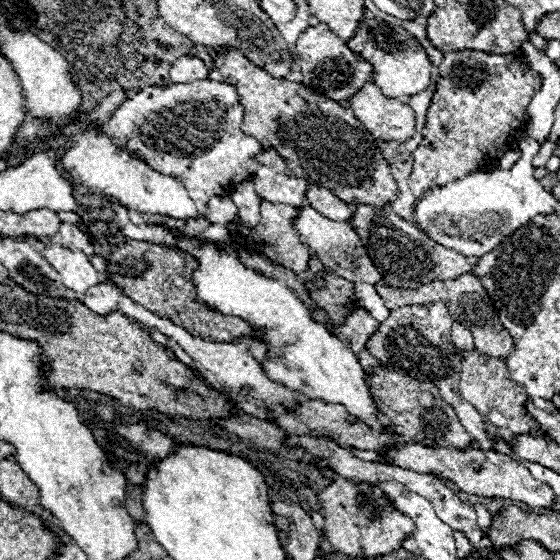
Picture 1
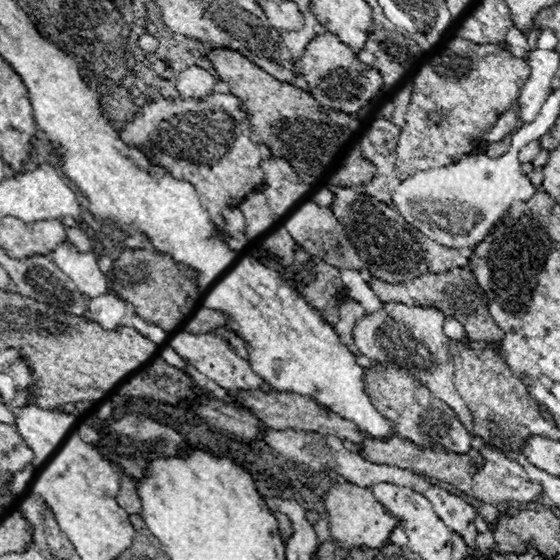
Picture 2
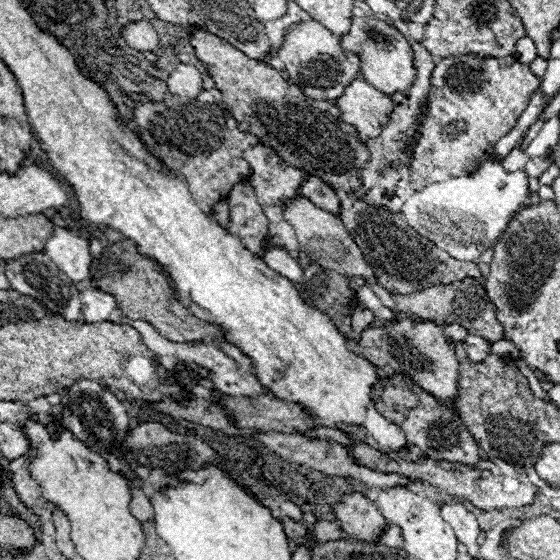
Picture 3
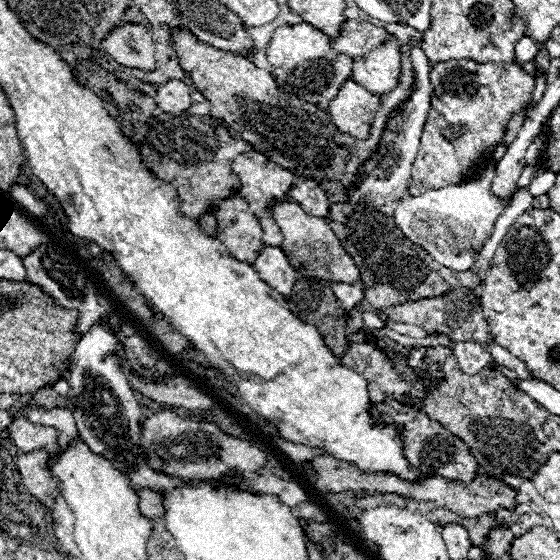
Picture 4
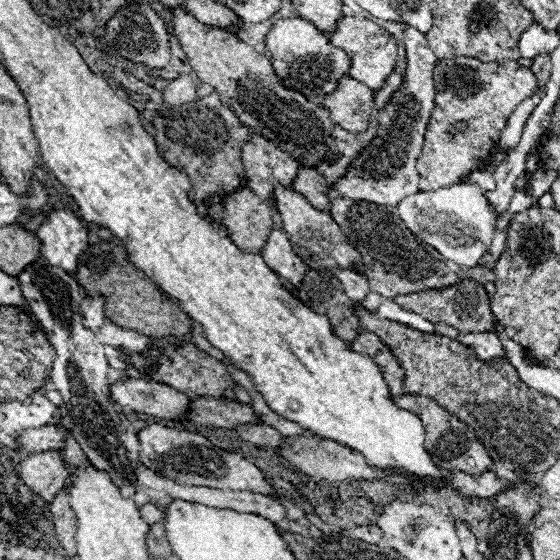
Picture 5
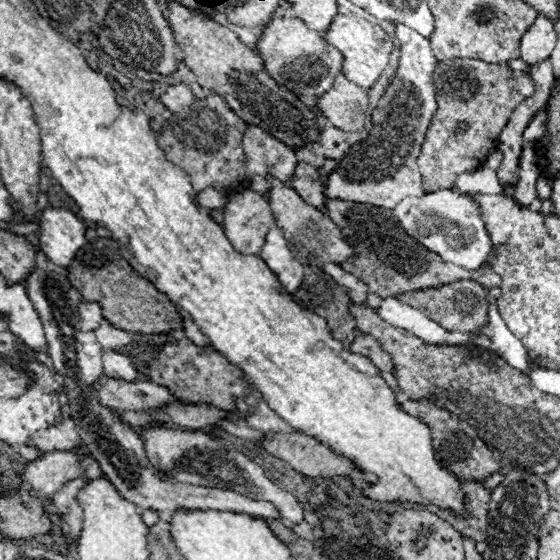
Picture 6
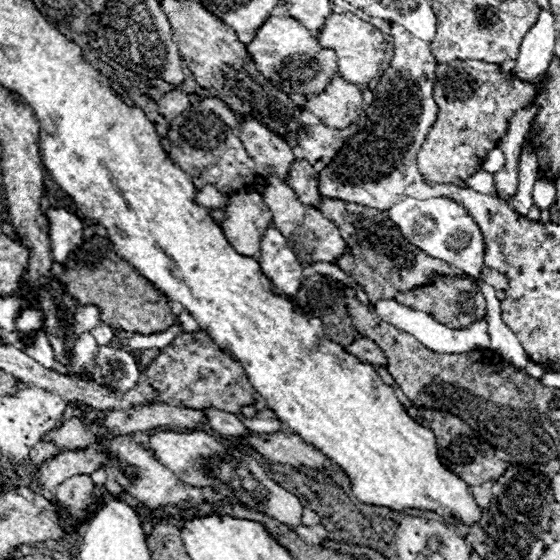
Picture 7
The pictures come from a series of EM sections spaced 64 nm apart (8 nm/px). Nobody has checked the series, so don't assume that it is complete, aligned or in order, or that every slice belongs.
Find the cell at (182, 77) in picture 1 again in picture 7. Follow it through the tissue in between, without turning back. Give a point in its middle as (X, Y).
(174, 102)

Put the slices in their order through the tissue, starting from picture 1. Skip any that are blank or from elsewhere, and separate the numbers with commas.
1, 2, 3, 4, 5, 6, 7

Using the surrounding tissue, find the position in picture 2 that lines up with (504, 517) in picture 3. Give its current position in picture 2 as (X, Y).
(500, 513)

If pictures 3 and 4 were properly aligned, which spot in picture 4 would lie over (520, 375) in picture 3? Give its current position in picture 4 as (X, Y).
(512, 384)

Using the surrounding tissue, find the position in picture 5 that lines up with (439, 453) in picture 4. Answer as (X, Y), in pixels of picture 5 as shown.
(448, 442)

